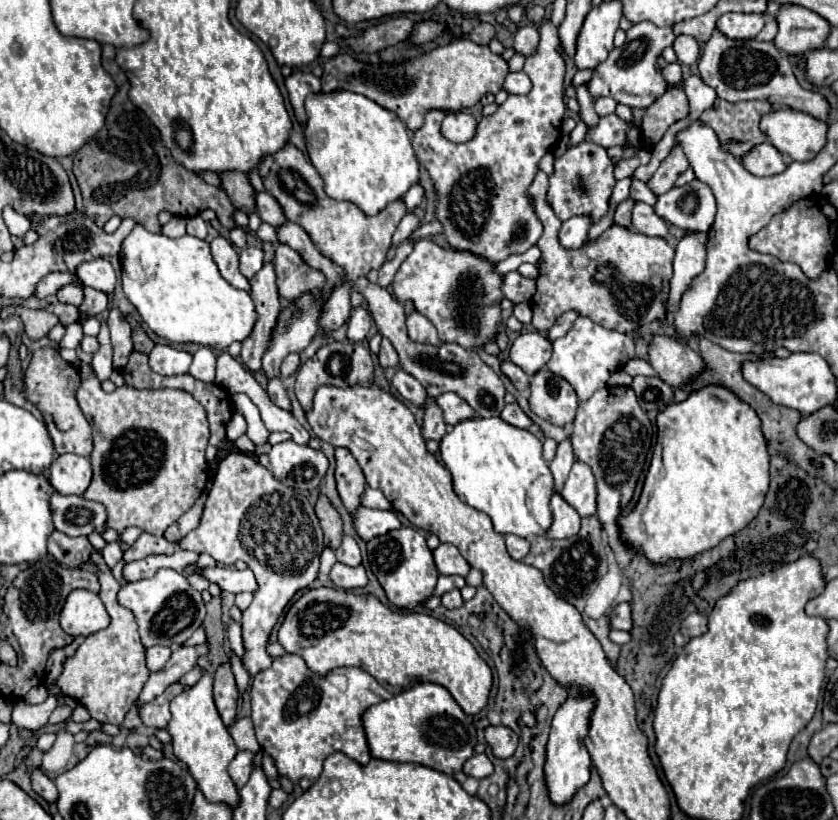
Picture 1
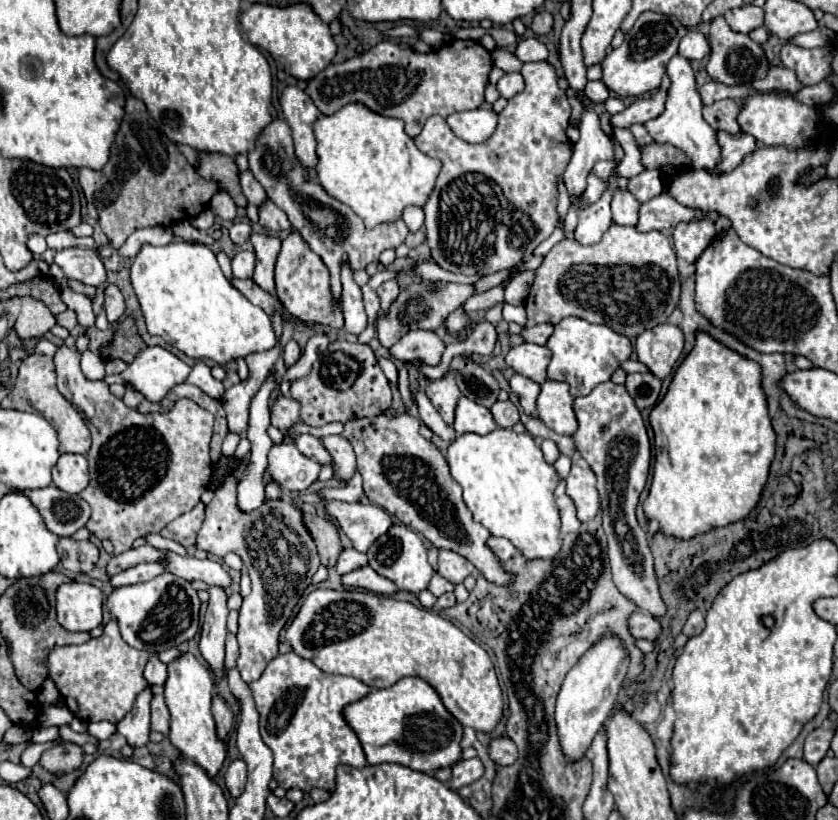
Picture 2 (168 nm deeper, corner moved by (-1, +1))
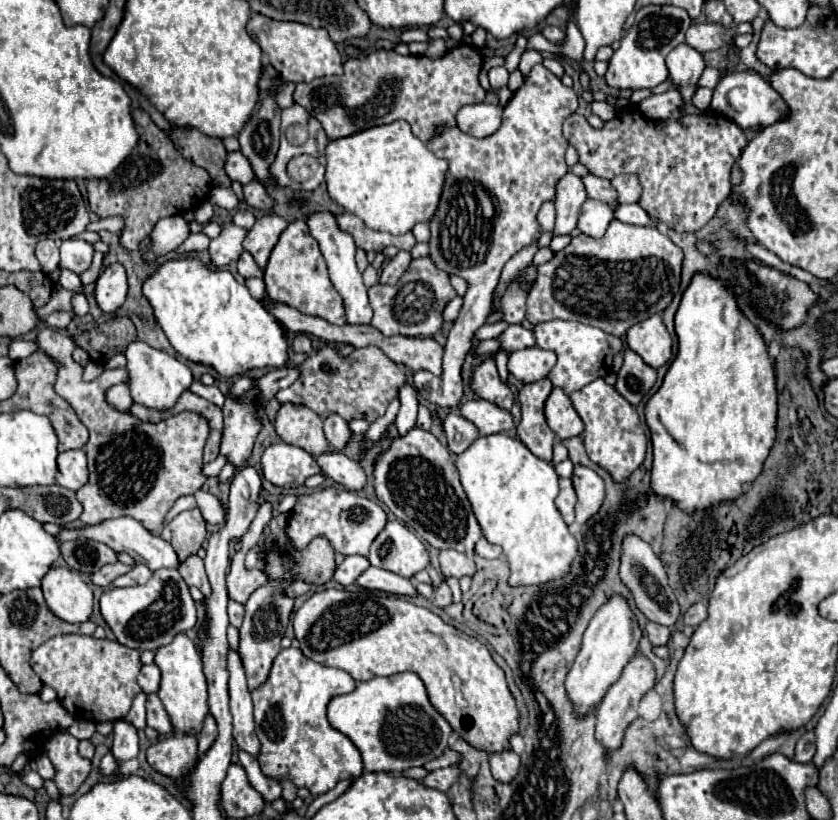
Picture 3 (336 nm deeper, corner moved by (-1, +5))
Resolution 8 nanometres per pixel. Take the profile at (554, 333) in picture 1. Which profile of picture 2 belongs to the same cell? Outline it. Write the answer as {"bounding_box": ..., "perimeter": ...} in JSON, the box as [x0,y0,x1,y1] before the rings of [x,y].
{"bounding_box":[521,324,553,344],"perimeter":[[[539,324],[539,326],[533,326],[533,328],[523,328],[521,330],[521,338],[525,342],[531,342],[531,344],[545,344],[547,338],[551,336],[553,332],[553,326],[551,324]]]}

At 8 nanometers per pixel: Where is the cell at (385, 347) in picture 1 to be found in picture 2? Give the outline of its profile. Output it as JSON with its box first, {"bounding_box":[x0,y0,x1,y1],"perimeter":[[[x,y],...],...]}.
{"bounding_box":[377,280,475,348],"perimeter":[[[431,280],[411,282],[393,300],[387,314],[377,318],[377,336],[385,348],[391,348],[403,334],[407,334],[413,328],[437,330],[439,326],[443,326],[447,314],[451,314],[451,310],[459,308],[463,304],[463,300],[467,300],[473,294],[475,294],[475,290],[471,284],[451,284],[451,282],[431,282]]]}

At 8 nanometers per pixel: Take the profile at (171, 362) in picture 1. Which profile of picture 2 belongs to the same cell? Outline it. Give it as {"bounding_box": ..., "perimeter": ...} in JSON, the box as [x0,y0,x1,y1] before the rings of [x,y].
{"bounding_box":[113,346,191,404],"perimeter":[[[151,346],[141,350],[125,372],[113,376],[113,382],[131,386],[149,402],[159,404],[173,386],[187,380],[189,372],[191,368],[175,354],[161,346]]]}

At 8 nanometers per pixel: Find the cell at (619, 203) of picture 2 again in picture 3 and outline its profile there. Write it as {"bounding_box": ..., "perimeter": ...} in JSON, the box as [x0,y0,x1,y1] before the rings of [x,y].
{"bounding_box":[583,174,619,210],"perimeter":[[[589,174],[589,176],[583,178],[583,184],[585,184],[585,190],[587,190],[587,196],[589,196],[589,198],[595,198],[595,200],[607,204],[611,210],[617,210],[619,200],[617,200],[615,188],[611,186],[609,180]]]}

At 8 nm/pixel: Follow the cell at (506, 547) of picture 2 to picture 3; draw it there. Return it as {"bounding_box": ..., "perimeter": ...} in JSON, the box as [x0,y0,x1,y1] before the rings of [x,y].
{"bounding_box":[475,538,503,560],"perimeter":[[[481,538],[481,540],[475,544],[475,556],[483,556],[483,558],[487,558],[487,560],[495,560],[495,558],[499,558],[501,554],[503,554],[501,546],[487,542],[487,538]]]}

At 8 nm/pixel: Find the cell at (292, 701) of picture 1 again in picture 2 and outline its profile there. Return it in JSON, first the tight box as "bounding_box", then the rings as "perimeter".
{"bounding_box":[249,652,369,792],"perimeter":[[[295,652],[279,654],[273,658],[259,680],[249,684],[257,710],[261,714],[259,726],[261,726],[261,738],[273,752],[273,778],[277,784],[285,790],[299,788],[303,792],[309,792],[311,788],[323,788],[333,790],[335,788],[335,766],[347,764],[355,768],[363,768],[367,764],[363,748],[359,744],[357,734],[347,726],[341,710],[349,702],[355,702],[369,694],[369,686],[353,676],[335,676],[319,670],[311,660],[305,660],[297,656]]]}

